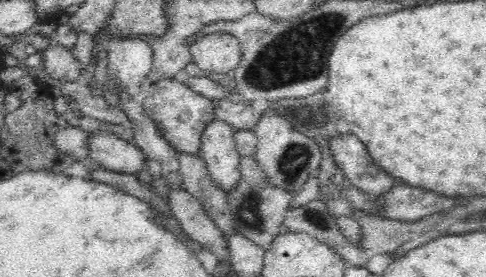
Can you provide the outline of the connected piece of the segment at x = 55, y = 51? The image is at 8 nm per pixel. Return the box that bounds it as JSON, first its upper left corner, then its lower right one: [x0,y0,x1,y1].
[41,42,82,82]

